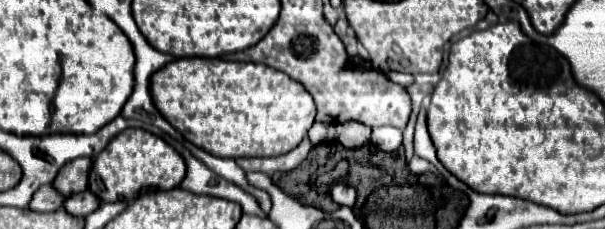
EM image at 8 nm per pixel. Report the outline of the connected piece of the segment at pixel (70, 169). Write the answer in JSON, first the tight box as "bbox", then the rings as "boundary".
{"bbox":[52,157,92,197],"boundary":[[[80,157],[80,159],[74,159],[72,163],[66,163],[56,179],[52,181],[52,185],[64,195],[64,197],[70,197],[74,193],[82,193],[86,191],[86,185],[88,185],[88,169],[90,169],[92,161],[88,157]]]}

